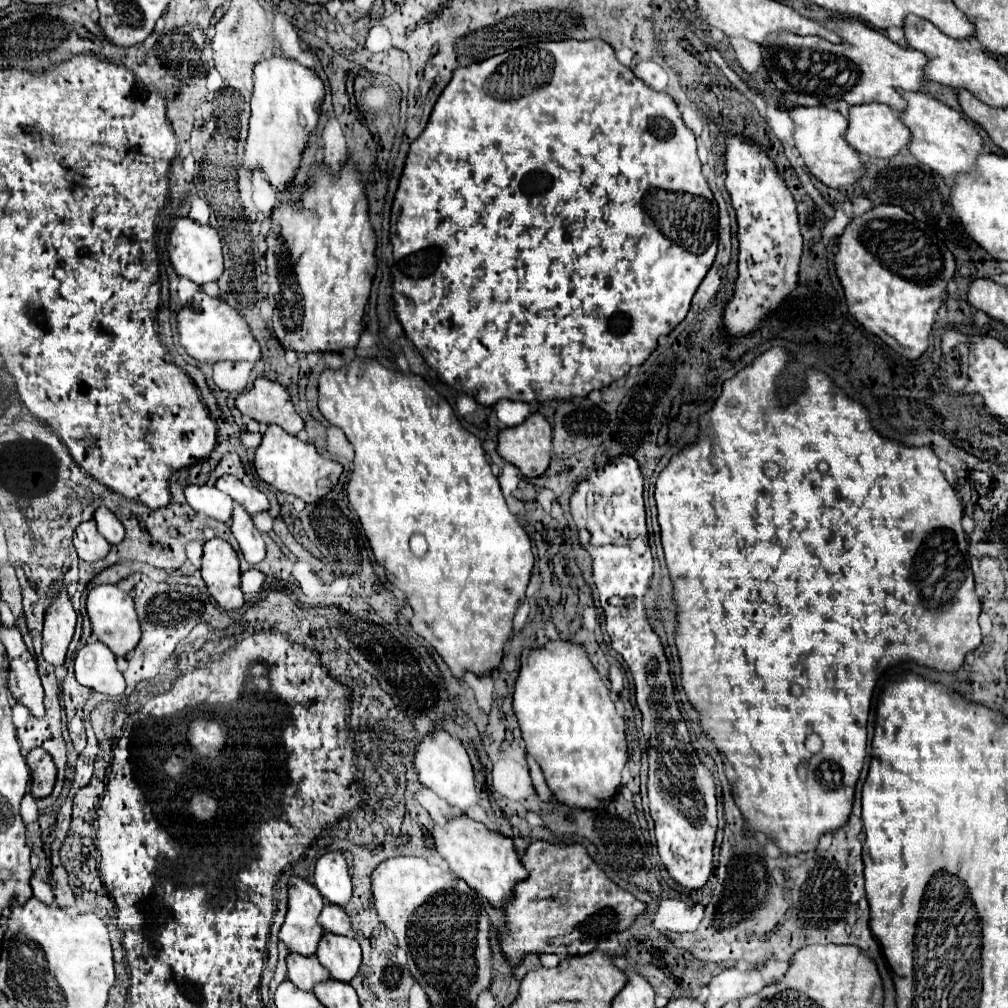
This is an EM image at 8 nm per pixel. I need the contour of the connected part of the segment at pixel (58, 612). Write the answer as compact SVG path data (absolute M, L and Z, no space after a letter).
M66 588L60 590L58 598L50 604L44 618L42 632L42 656L52 666L62 666L66 658L66 650L74 636L76 612L72 610L72 602L66 594Z

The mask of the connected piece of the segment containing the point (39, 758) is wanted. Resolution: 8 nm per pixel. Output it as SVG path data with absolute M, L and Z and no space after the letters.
M34 748L26 756L26 762L32 774L30 794L36 800L50 796L54 790L54 782L56 782L56 766L54 766L52 756L48 756L48 752L44 752L42 748Z

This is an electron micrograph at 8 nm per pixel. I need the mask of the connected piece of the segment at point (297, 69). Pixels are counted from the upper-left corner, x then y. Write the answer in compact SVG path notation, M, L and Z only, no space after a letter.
M270 56L258 62L254 68L254 96L250 134L246 144L246 166L254 172L264 172L266 178L282 190L298 168L300 152L306 146L310 130L314 130L318 122L322 100L322 80L314 70L302 66L298 60L290 60L286 56Z

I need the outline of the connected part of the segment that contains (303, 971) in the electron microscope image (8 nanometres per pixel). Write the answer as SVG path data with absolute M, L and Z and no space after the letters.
M290 952L286 958L288 964L288 980L294 982L300 990L312 990L318 982L328 980L328 970L318 962L316 956L300 956Z

